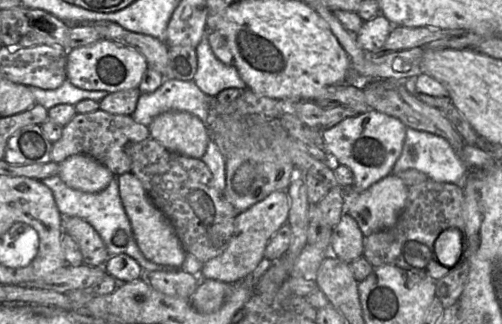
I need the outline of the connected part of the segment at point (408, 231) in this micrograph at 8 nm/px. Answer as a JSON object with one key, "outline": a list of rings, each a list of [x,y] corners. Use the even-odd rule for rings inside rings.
{"outline":[[[428,179],[409,186],[405,207],[396,224],[391,228],[364,236],[363,256],[374,268],[384,264],[391,264],[435,281],[442,278],[454,267],[439,262],[434,251],[434,242],[442,231],[448,228],[459,229],[462,235],[463,249],[461,257],[455,266],[465,260],[467,236],[463,217],[463,204],[462,185]]]}

